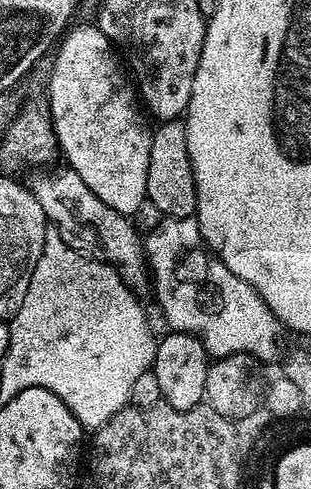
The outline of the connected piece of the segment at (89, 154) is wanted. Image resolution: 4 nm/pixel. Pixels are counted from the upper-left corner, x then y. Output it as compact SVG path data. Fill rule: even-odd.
M96 24L76 25L60 38L55 49L57 58L53 61L53 74L49 77L47 104L49 115L53 118L57 143L63 157L69 160L66 161L68 168L76 171L79 179L83 179L83 183L87 183L87 187L91 187L91 191L99 195L103 203L107 203L107 207L124 215L135 215L147 201L145 192L151 129L150 126L145 126L145 121L141 118L139 97L130 78L125 78L117 66L118 54L113 42L107 39L107 35L103 35Z

